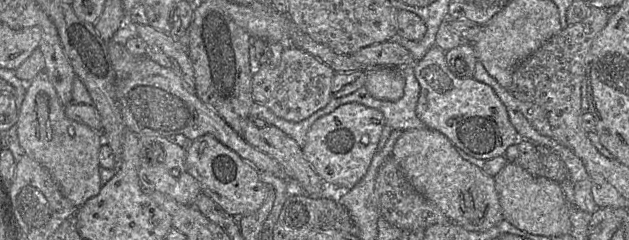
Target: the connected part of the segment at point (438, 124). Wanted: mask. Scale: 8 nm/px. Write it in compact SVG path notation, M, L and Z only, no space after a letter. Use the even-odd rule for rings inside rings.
M437 45L414 63L413 70L420 84L416 115L427 128L444 134L459 151L488 160L504 156L506 149L521 139L492 87L474 78L456 77L447 66L445 51Z

